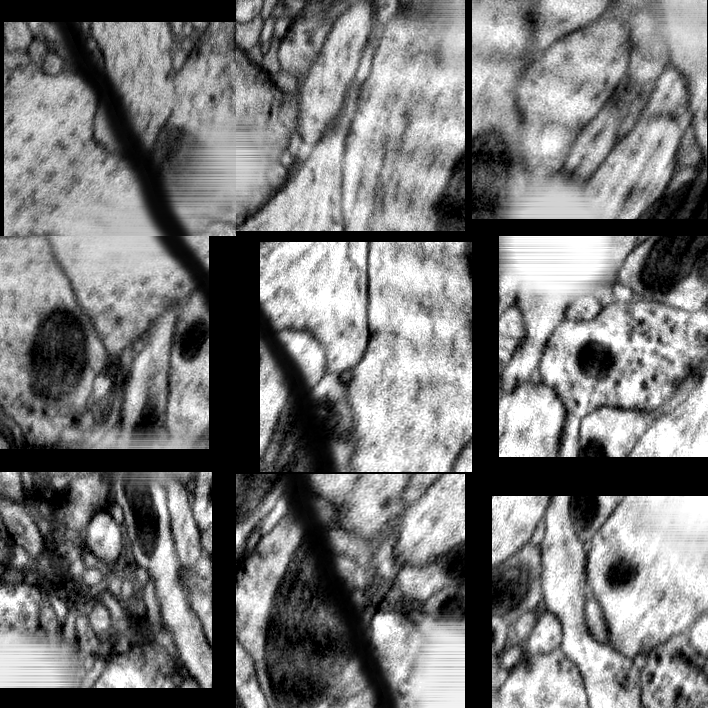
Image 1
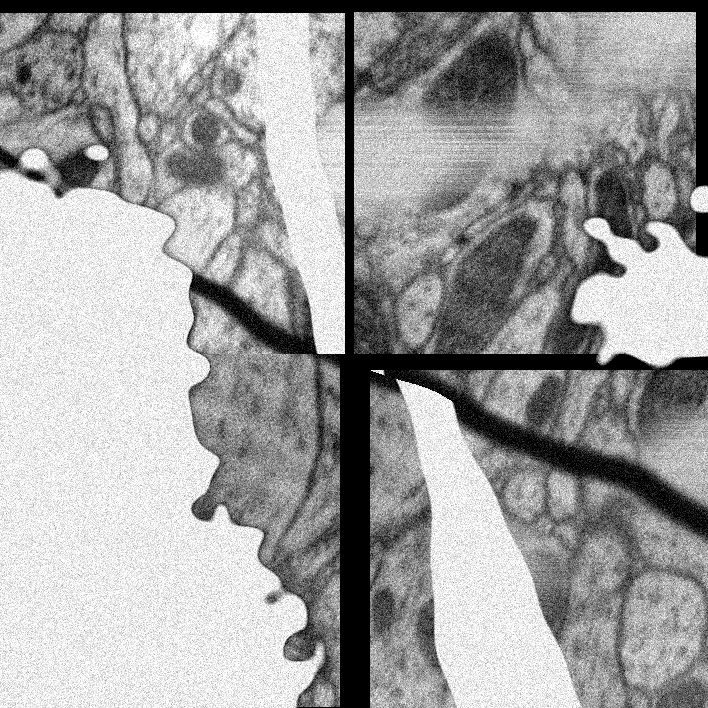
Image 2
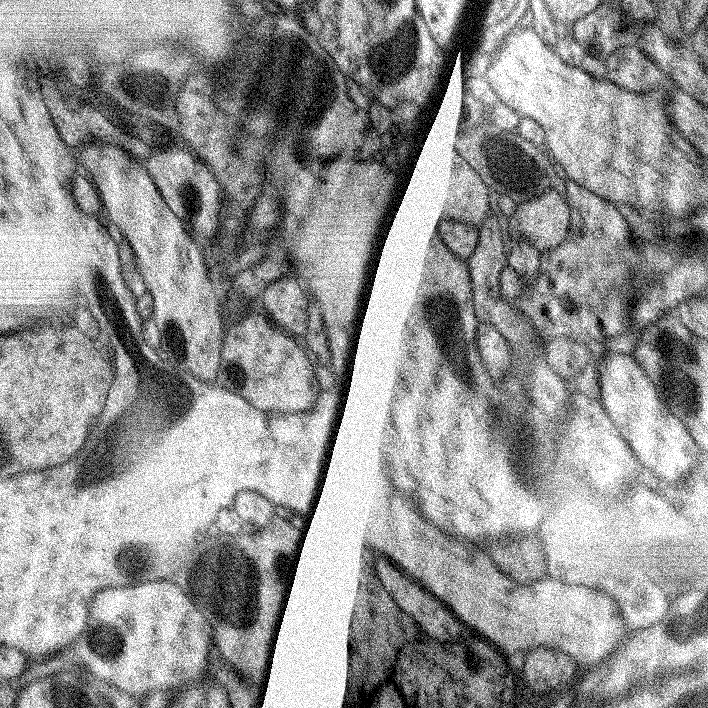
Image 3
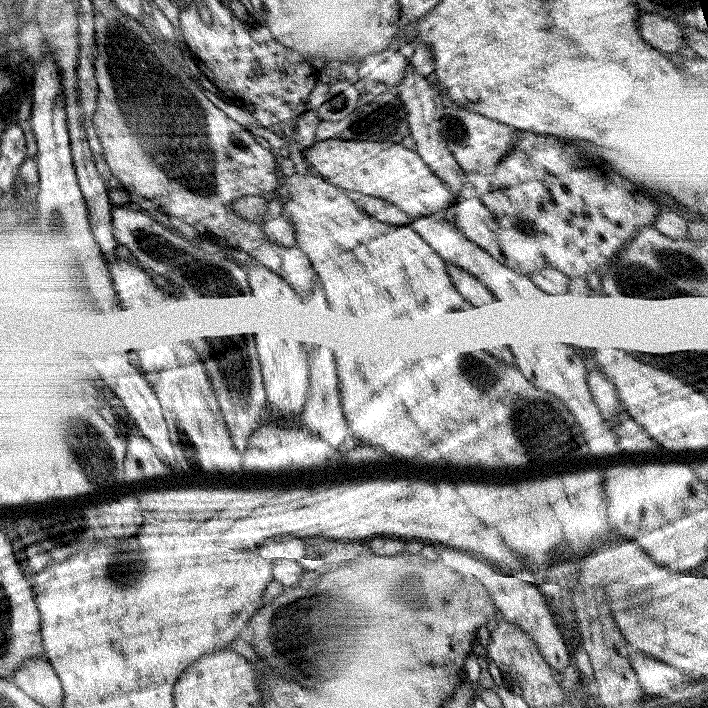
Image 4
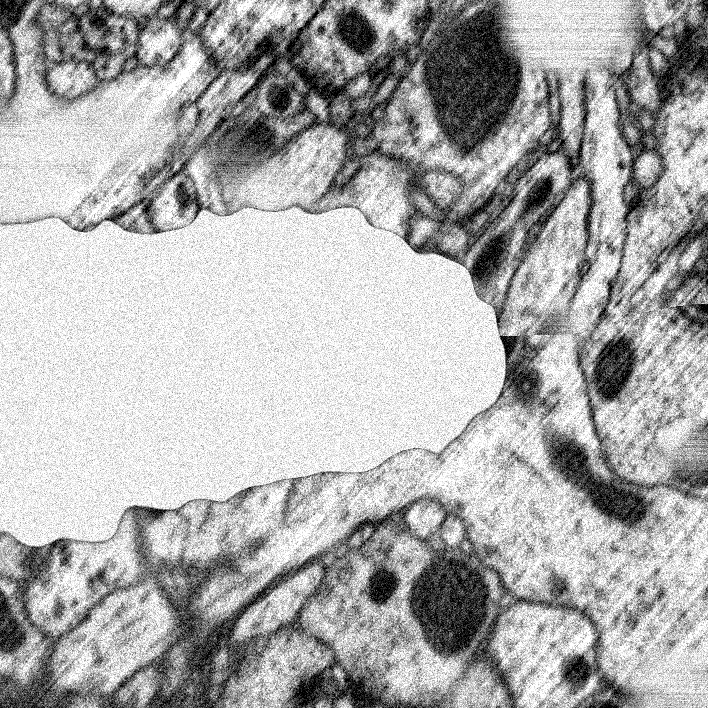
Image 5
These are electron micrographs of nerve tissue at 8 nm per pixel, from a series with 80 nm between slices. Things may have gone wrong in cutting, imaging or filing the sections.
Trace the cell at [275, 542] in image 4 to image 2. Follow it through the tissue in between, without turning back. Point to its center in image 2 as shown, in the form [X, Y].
[524, 497]

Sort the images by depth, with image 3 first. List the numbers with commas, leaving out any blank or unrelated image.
3, 5, 4, 1, 2

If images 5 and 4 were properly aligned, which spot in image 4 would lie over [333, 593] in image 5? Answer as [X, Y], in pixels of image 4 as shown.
[460, 586]

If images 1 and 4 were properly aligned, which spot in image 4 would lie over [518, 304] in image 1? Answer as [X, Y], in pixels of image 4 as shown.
[519, 358]

